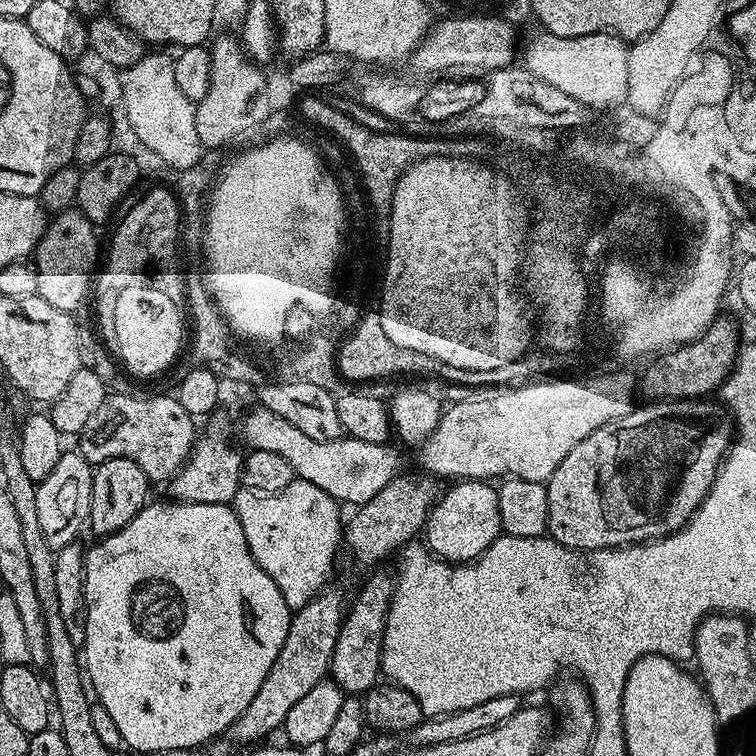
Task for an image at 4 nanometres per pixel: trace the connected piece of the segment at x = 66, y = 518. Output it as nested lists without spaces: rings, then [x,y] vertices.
[[[65,450],[60,453],[58,466],[36,484],[38,523],[48,547],[59,550],[67,544],[77,543],[79,534],[88,524],[90,498],[92,497],[93,465],[88,463],[83,451]]]

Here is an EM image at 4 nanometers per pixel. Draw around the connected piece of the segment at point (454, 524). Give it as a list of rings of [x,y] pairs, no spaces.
[[[480,480],[457,481],[437,499],[424,527],[424,540],[433,555],[449,563],[468,563],[479,557],[503,533],[498,490],[492,486]]]

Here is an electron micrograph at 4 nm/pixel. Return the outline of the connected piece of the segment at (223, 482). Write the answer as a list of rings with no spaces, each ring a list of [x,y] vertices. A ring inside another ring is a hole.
[[[213,419],[212,436],[201,435],[194,445],[188,463],[167,481],[166,488],[173,501],[185,504],[227,504],[231,505],[240,490],[240,474],[243,455],[228,441],[228,430],[220,420]]]

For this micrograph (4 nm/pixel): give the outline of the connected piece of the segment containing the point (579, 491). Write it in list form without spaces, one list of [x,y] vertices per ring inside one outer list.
[[[693,398],[691,400],[661,400],[659,402],[644,402],[644,405],[633,407],[614,424],[603,424],[594,434],[582,438],[562,462],[558,462],[558,470],[546,481],[548,485],[548,531],[547,535],[555,540],[561,548],[585,548],[591,554],[601,548],[626,548],[629,544],[647,544],[679,532],[687,524],[688,519],[700,508],[701,502],[708,496],[716,473],[720,471],[724,457],[728,455],[734,443],[734,424],[729,413],[719,403],[711,404],[708,398]]]

